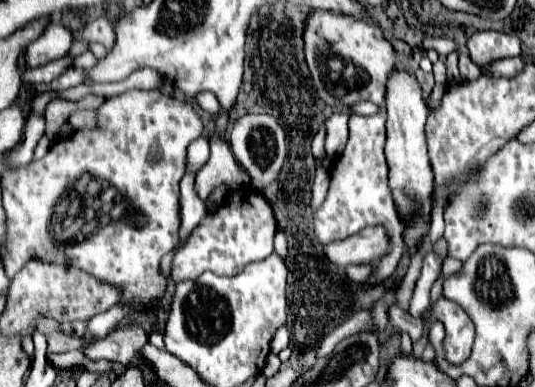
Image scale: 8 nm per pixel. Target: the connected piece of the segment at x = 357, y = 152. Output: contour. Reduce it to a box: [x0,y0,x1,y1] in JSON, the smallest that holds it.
[313,109,405,287]

